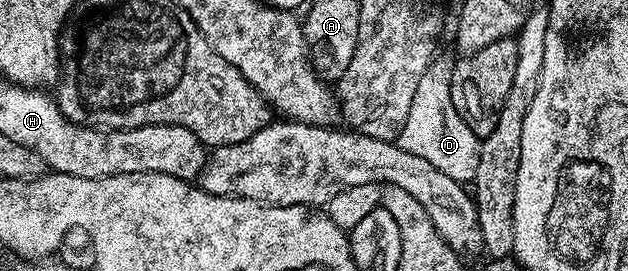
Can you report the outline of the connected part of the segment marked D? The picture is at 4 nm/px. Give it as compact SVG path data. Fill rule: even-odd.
M441 61L431 62L432 72L427 70L420 76L420 84L416 88L416 96L412 100L412 108L408 112L408 120L404 124L396 144L407 150L412 156L420 156L420 160L428 160L432 168L440 168L444 176L452 176L452 180L463 184L473 183L476 168L480 164L478 148L480 140L464 124L464 120L456 112L456 104L452 104L450 91L451 67L442 66Z

